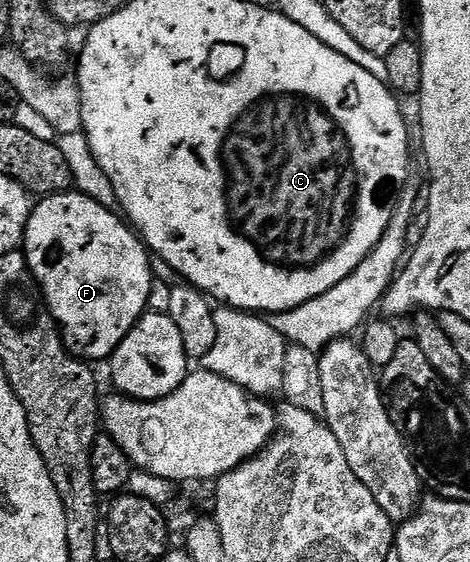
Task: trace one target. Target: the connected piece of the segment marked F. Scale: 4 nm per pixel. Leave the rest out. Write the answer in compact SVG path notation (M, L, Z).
M57 193L41 198L33 206L22 250L48 311L59 324L64 346L81 361L111 360L130 329L149 310L148 298L154 280L152 259L140 236L116 211L98 205L98 201L79 193Z

